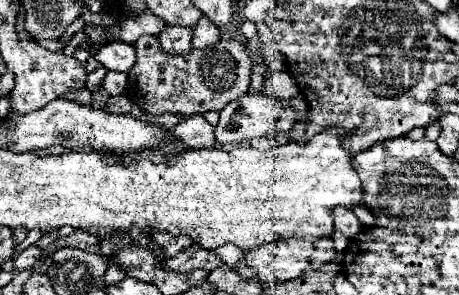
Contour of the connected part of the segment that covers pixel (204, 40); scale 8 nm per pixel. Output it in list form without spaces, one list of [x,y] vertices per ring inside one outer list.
[[[200,17],[198,25],[194,27],[194,37],[192,37],[192,47],[194,49],[204,49],[216,43],[216,39],[220,39],[220,29],[216,25],[210,23],[210,19]]]

